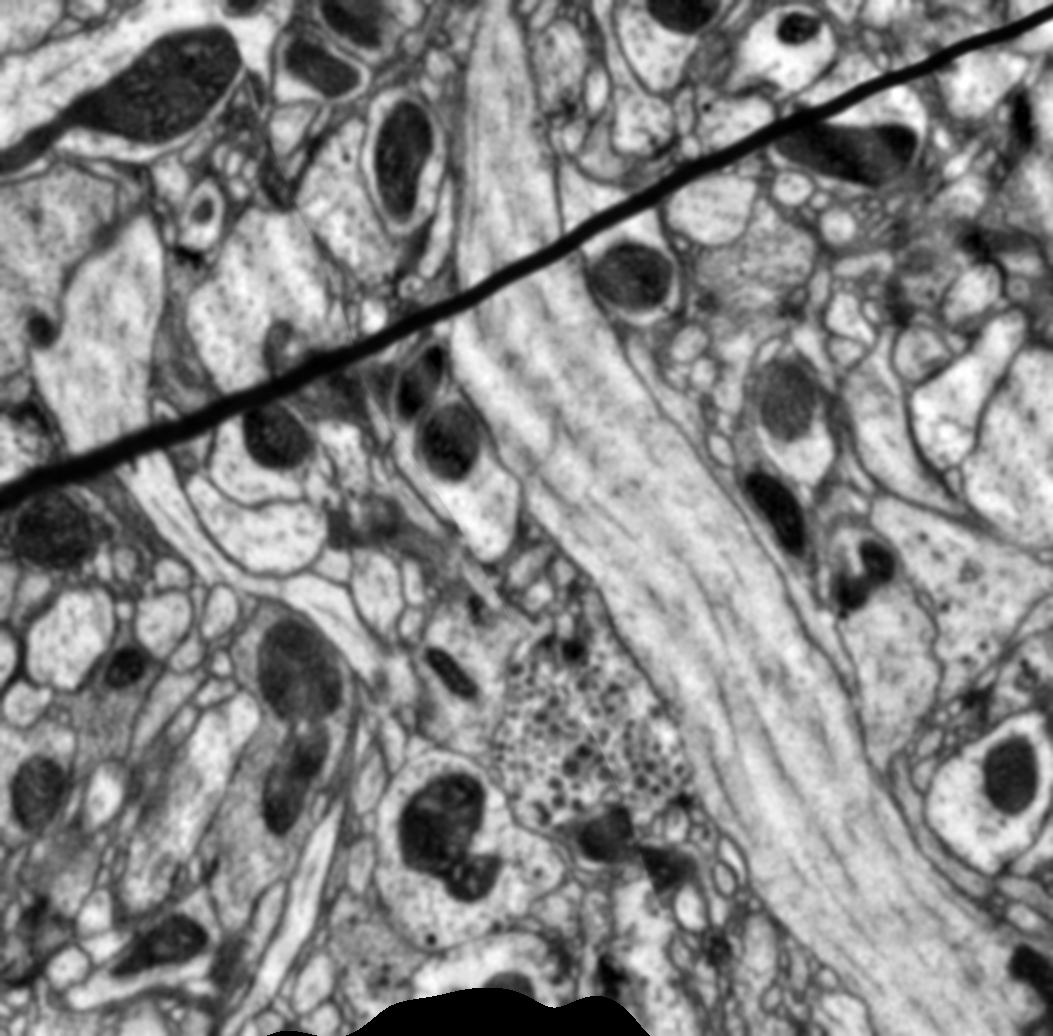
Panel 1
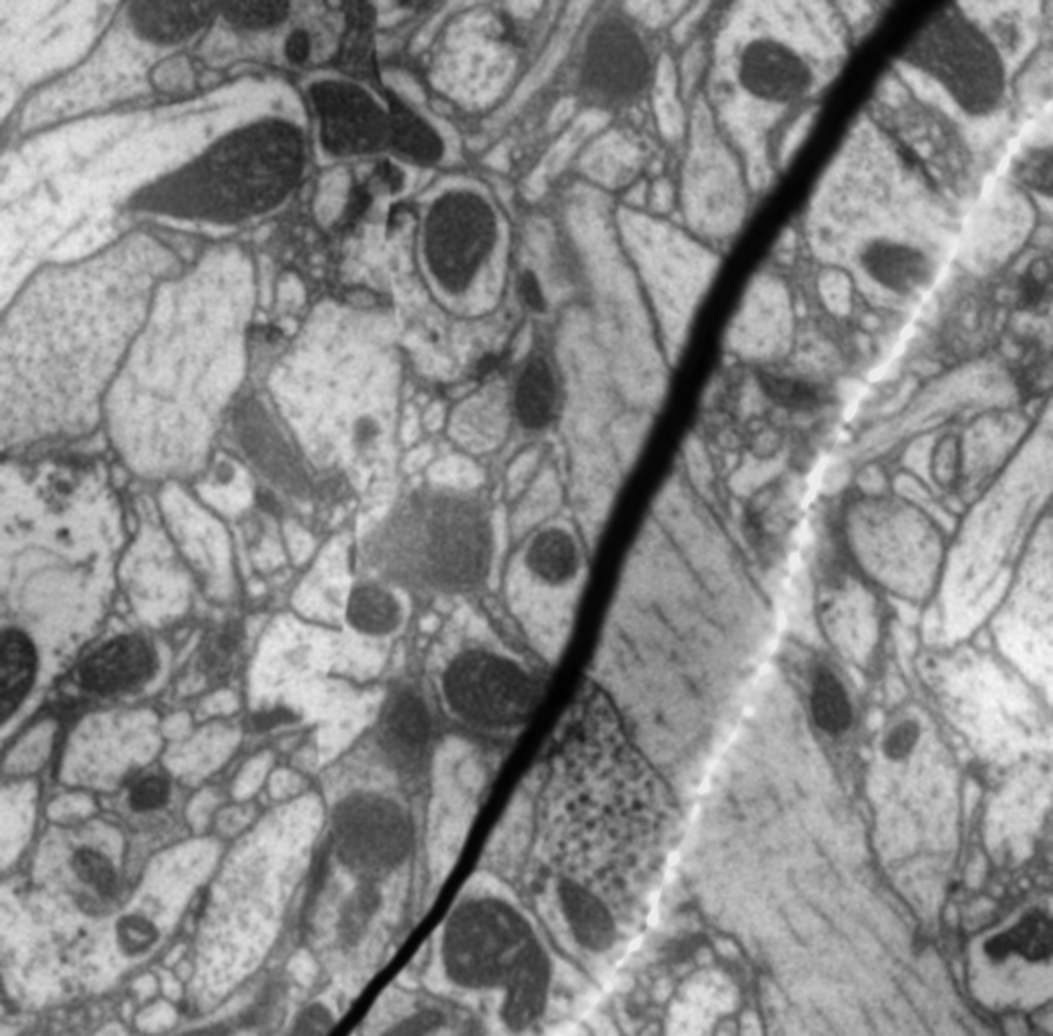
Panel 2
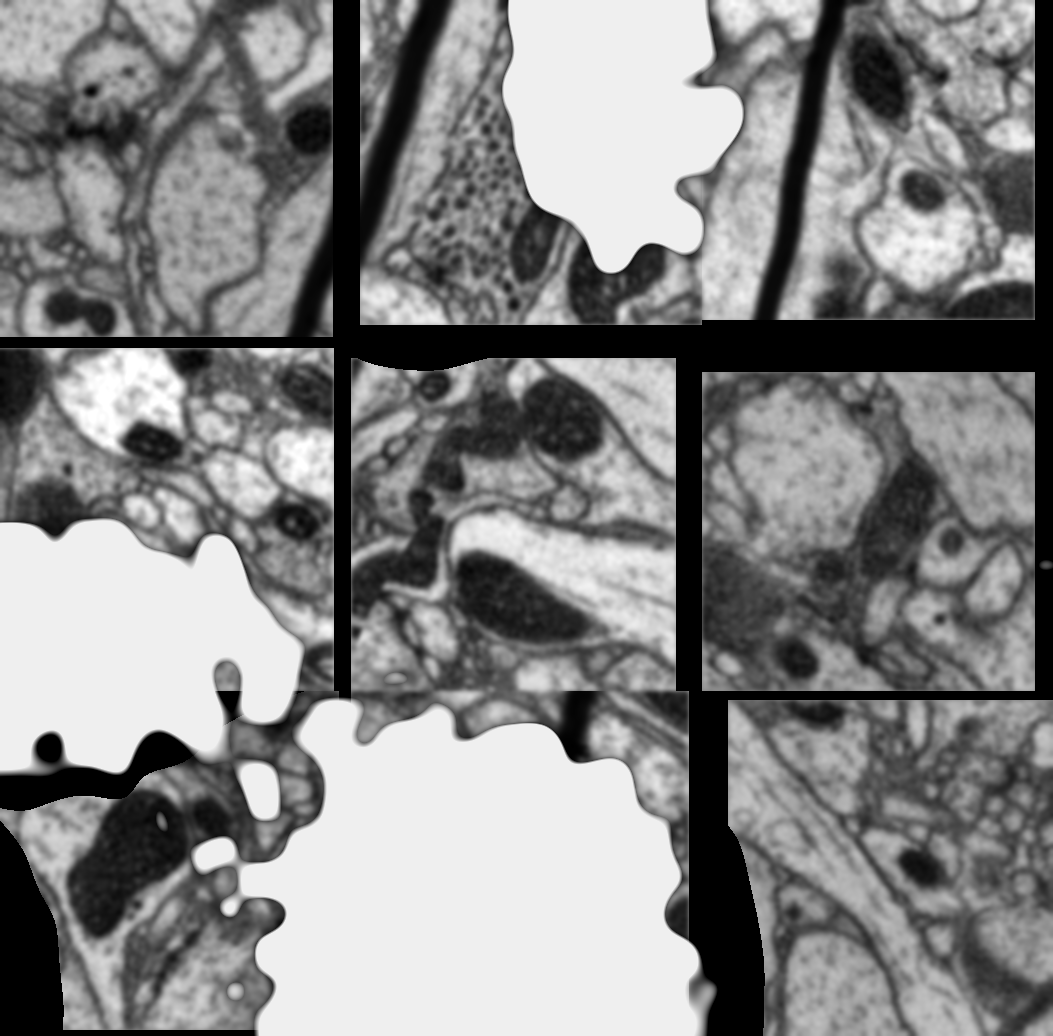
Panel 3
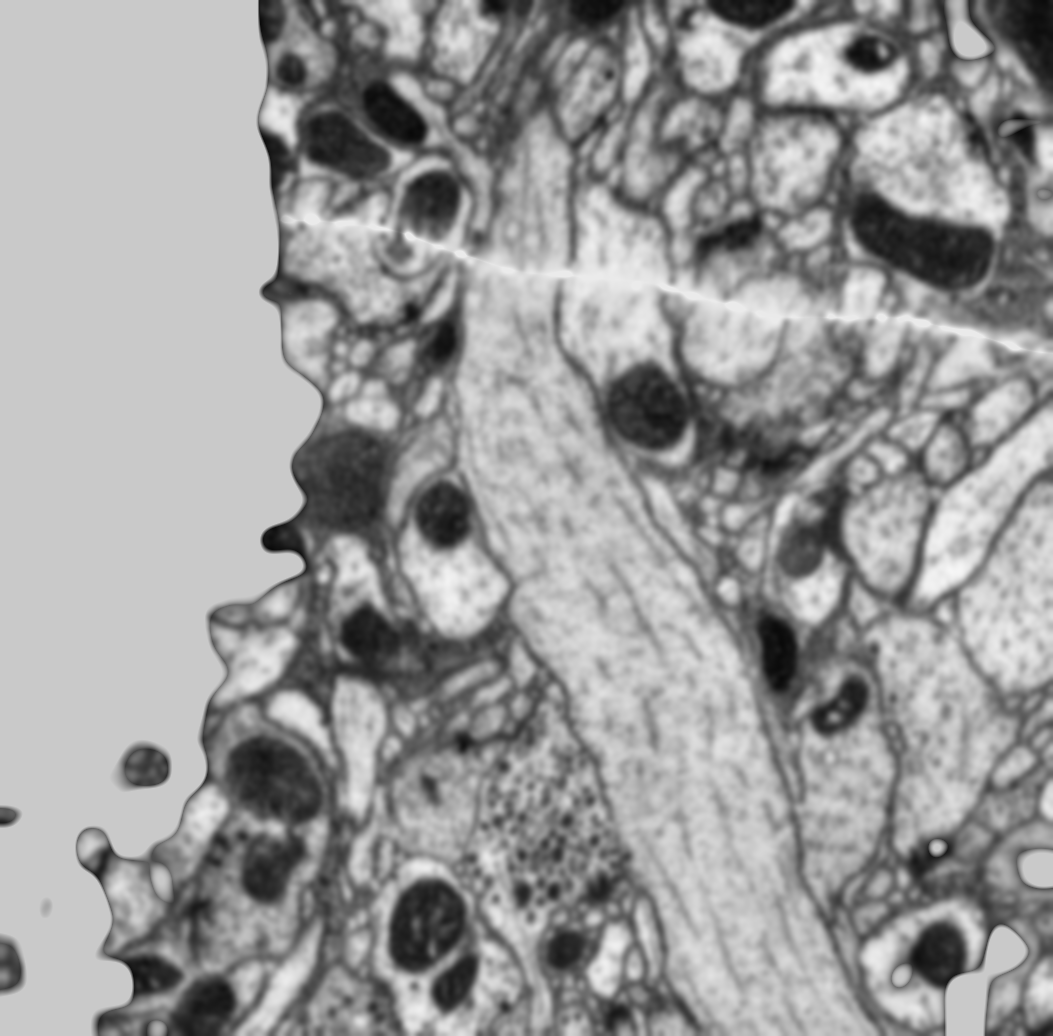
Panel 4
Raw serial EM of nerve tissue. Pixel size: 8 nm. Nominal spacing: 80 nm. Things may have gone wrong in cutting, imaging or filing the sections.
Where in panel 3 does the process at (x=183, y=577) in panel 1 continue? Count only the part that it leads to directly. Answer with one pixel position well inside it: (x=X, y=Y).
(x=215, y=429)

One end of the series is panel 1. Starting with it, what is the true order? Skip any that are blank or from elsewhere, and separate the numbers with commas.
1, 4, 2, 3

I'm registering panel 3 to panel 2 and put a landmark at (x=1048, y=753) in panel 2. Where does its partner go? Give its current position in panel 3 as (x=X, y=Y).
(x=49, y=118)

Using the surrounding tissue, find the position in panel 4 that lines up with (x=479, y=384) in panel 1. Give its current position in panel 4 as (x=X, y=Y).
(x=484, y=481)

